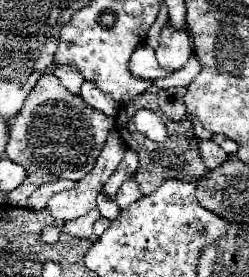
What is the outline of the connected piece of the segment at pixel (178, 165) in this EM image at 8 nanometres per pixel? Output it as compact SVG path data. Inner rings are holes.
M144 93L138 95L136 99L124 103L124 107L118 111L116 115L116 129L120 129L118 133L122 135L124 143L138 153L140 157L140 167L136 171L136 181L142 189L144 195L150 195L156 191L156 187L160 187L162 181L166 179L180 179L180 181L196 181L200 175L204 175L208 169L204 167L204 163L200 163L200 155L196 151L196 139L194 139L194 131L190 127L188 121L184 123L176 123L176 121L170 121L166 119L166 127L168 127L168 139L166 141L150 141L146 137L142 137L142 133L136 131L132 119L130 119L130 113L126 111L128 105L144 105Z

